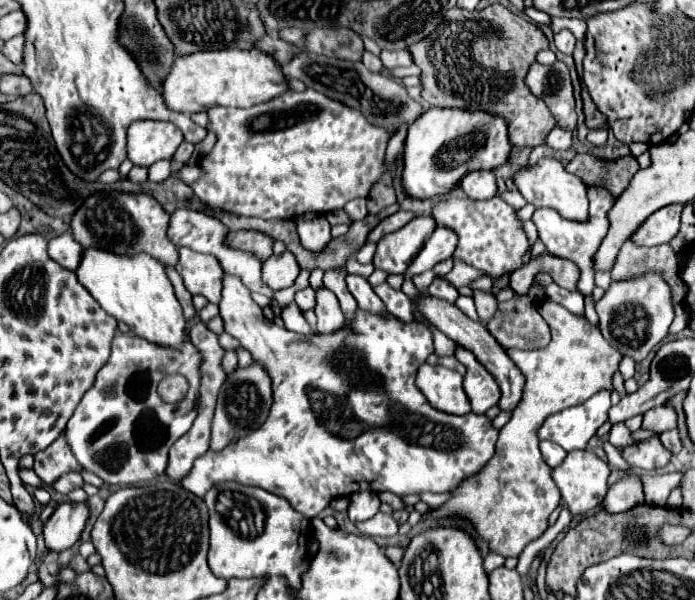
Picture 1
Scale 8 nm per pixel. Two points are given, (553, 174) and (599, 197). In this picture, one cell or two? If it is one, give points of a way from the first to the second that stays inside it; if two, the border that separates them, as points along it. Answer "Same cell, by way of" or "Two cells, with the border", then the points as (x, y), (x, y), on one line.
Two cells, with the border (537, 208), (554, 208), (563, 218), (566, 218), (567, 220), (585, 221), (588, 218), (589, 209), (589, 201), (587, 194), (588, 186)

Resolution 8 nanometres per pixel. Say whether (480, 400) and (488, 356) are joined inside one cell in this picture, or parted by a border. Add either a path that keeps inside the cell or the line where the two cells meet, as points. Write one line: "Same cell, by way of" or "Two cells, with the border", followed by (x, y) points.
Two cells, with the border (463, 347), (471, 351), (479, 361), (479, 364), (482, 364), (487, 369), (487, 372), (490, 372), (495, 377), (501, 389), (501, 399), (498, 405)

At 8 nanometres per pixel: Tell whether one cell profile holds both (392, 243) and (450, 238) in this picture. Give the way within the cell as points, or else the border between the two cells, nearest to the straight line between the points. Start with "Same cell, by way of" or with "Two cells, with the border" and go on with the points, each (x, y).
Two cells, with the border (404, 275), (411, 262), (415, 259), (415, 256), (419, 254), (420, 249), (423, 249), (425, 242), (429, 240), (437, 227)

